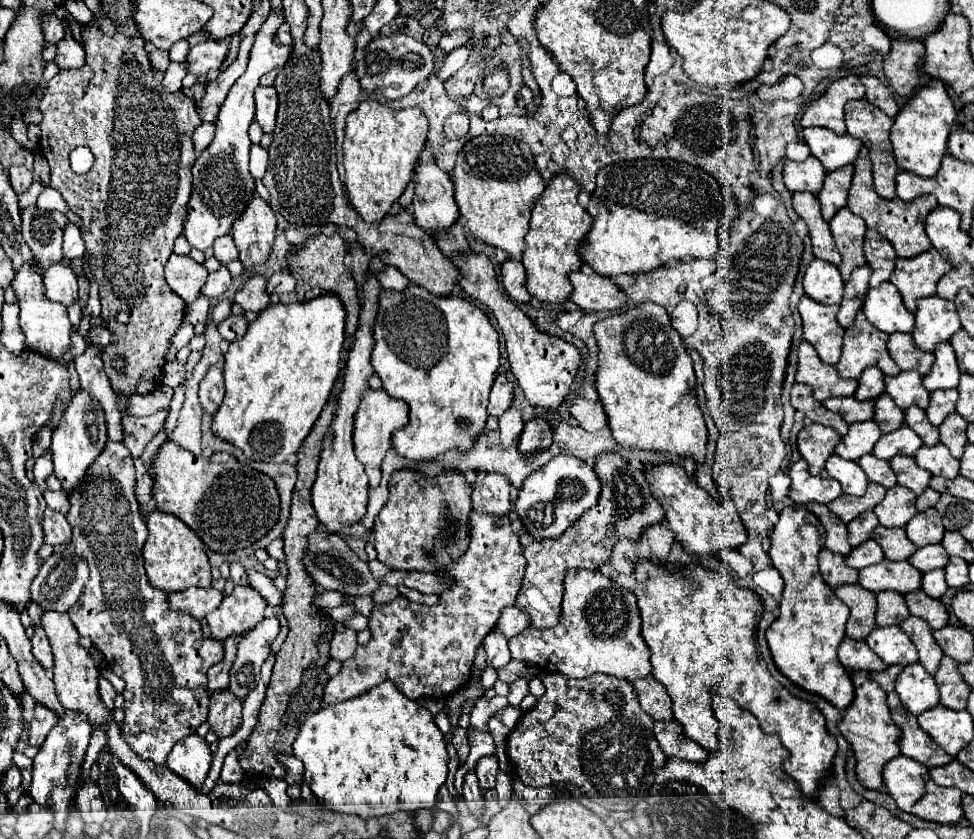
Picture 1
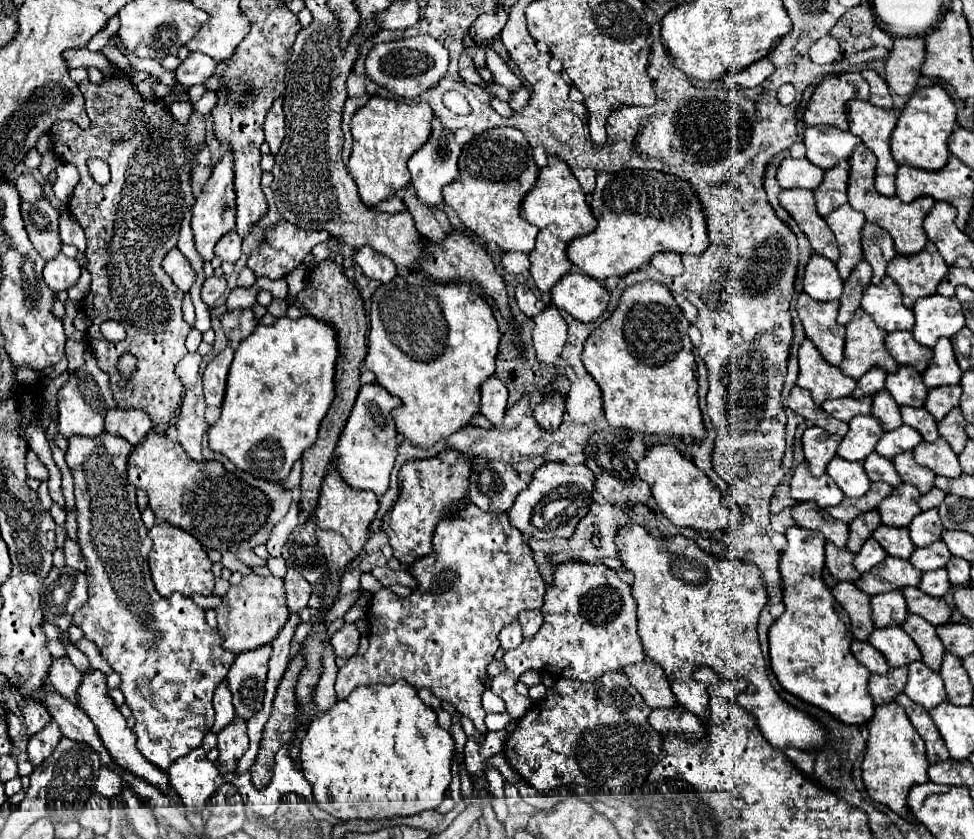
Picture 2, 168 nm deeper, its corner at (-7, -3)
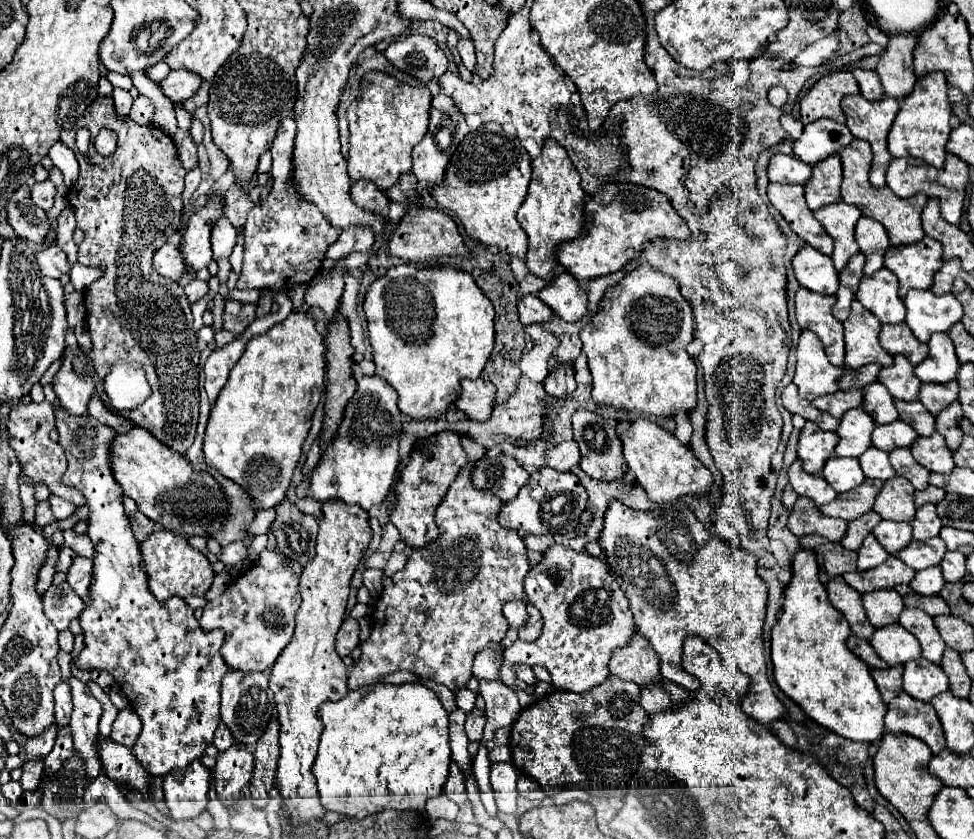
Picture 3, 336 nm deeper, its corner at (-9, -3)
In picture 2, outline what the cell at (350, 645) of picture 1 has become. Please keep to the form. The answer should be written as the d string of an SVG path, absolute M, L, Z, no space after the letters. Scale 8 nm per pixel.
M344 624L344 626L330 638L336 656L346 658L346 660L358 652L358 640L360 640L360 634L358 634L358 630L356 630L354 624Z

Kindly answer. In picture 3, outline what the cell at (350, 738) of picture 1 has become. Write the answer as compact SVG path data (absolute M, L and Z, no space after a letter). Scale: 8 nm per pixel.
M414 682L414 684L370 684L370 686L360 686L358 690L348 690L348 694L342 700L336 702L324 702L318 710L318 718L324 724L322 736L320 736L320 746L318 746L318 756L316 762L312 766L312 774L316 778L318 784L318 792L320 792L320 802L326 810L332 812L340 812L352 818L366 818L370 814L378 814L382 810L394 808L394 810L424 810L424 804L428 798L432 796L440 796L448 778L448 768L450 768L450 760L452 760L452 752L450 752L450 744L448 744L448 712L444 710L444 706L440 704L438 696L428 690L426 686Z

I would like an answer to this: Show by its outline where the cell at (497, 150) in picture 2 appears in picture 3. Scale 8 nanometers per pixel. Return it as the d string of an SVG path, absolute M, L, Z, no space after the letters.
M486 122L464 136L446 166L444 182L436 184L430 194L438 206L460 218L470 238L522 258L528 250L528 238L516 220L516 212L528 194L530 176L530 156L522 148L520 140L516 136L508 136L500 124Z

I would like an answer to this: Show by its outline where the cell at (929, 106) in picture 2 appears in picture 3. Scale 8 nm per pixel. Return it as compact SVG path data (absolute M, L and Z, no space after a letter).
M932 72L930 76L918 78L914 84L914 90L904 98L904 104L900 112L896 114L896 120L888 132L888 150L894 158L902 156L914 156L924 160L930 166L942 168L946 160L946 142L950 136L950 102L948 102L948 84L942 76L942 72Z

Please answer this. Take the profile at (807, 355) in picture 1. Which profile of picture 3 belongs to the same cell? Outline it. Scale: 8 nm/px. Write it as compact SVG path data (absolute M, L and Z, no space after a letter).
M802 330L796 348L796 358L798 362L792 382L798 386L802 398L814 400L818 396L838 392L842 368L830 364L830 360L824 354L824 346L814 332Z

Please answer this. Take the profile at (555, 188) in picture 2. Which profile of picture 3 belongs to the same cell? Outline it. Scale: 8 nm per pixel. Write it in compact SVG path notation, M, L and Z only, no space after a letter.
M546 138L540 156L532 160L532 180L528 186L528 196L518 210L518 222L528 236L526 266L534 276L550 280L548 276L556 268L554 248L560 242L572 240L582 234L584 200L586 194L580 188L580 174L572 166L566 150L554 138Z

